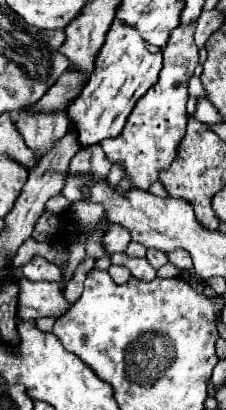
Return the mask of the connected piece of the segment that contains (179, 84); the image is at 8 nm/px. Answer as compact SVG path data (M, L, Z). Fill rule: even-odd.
M195 24L191 26L177 26L171 32L171 38L163 50L163 68L159 72L157 84L153 84L145 96L141 96L129 114L121 136L109 138L101 142L105 156L111 162L123 162L125 174L133 180L135 188L149 190L151 182L157 180L159 170L167 168L173 158L175 150L185 134L187 126L187 78L193 74L195 66L199 64L199 50L193 44Z

